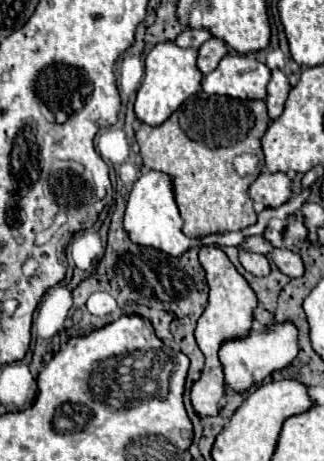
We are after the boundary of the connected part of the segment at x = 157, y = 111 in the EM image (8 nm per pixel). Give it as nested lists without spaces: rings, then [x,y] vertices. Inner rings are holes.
[[[174,42],[156,44],[146,56],[146,76],[142,80],[142,86],[138,88],[134,102],[136,118],[148,126],[160,126],[188,96],[198,90],[200,80],[202,74],[198,74],[196,68],[196,50],[178,48]]]

